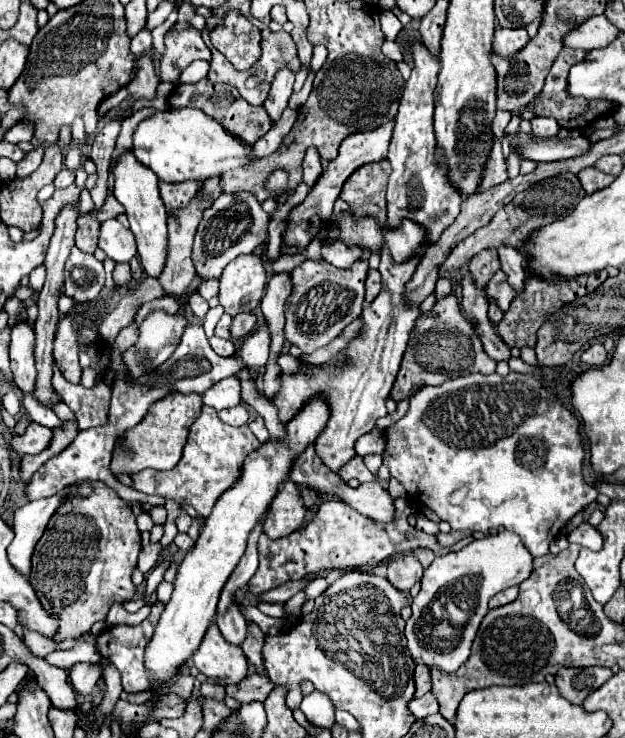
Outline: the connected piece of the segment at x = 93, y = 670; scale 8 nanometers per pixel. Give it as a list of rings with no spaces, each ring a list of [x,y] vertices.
[[[75,664],[71,668],[69,678],[71,678],[73,690],[81,696],[87,696],[87,694],[91,694],[97,680],[101,678],[101,668],[97,664]]]

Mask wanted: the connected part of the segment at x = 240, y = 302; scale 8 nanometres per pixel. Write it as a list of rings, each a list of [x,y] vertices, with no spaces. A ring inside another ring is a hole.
[[[237,256],[221,274],[219,300],[229,316],[251,312],[265,294],[265,268],[259,256]]]

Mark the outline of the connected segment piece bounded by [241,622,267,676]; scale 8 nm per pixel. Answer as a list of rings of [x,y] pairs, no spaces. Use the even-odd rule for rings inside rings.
[[[249,622],[249,630],[247,630],[247,638],[245,642],[241,644],[247,660],[251,666],[257,668],[257,674],[267,674],[265,672],[265,666],[263,666],[263,656],[261,656],[261,648],[263,648],[263,640],[265,640],[265,634],[259,630],[257,624]]]

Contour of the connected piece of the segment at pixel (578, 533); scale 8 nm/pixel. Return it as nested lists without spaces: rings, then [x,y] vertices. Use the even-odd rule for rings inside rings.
[[[583,522],[573,532],[569,532],[567,540],[575,542],[575,544],[581,544],[585,548],[591,548],[591,550],[601,550],[603,548],[603,538],[599,536],[597,528],[591,526],[589,522]]]

